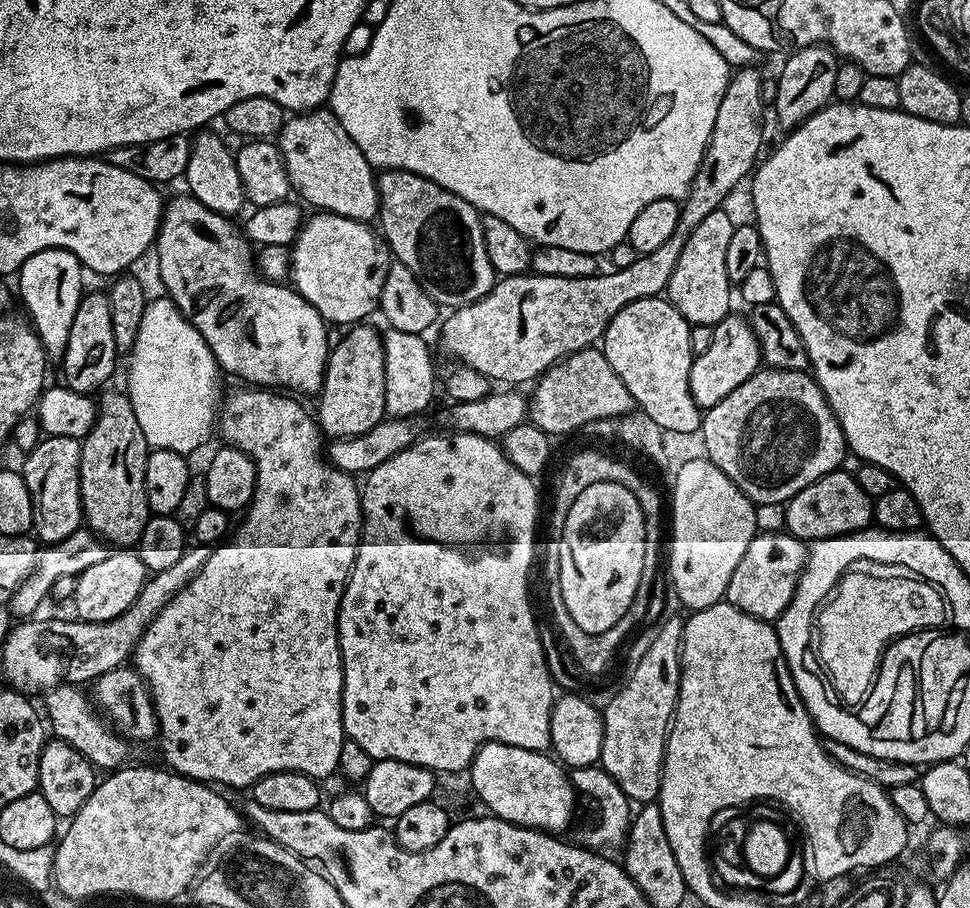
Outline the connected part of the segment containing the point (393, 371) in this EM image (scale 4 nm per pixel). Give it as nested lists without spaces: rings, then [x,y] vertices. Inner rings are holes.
[[[387,327],[383,338],[383,370],[385,373],[385,401],[384,412],[389,419],[413,419],[415,415],[424,411],[434,396],[434,388],[438,386],[438,376],[434,374],[434,366],[430,358],[430,350],[422,334],[409,334],[406,331],[394,330]]]

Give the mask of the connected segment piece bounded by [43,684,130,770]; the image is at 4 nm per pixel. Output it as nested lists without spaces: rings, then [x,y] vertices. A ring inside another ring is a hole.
[[[59,684],[56,688],[47,689],[46,695],[43,697],[44,708],[47,723],[50,725],[50,732],[55,739],[66,742],[70,746],[74,746],[74,750],[78,750],[78,754],[82,754],[92,763],[93,768],[97,770],[115,770],[125,767],[128,756],[129,741],[125,740],[115,727],[97,709],[94,707],[93,701],[84,697],[85,689],[75,684]]]

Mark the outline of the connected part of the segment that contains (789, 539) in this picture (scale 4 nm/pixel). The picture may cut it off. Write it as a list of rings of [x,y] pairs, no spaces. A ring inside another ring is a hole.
[[[786,530],[780,532],[761,531],[752,541],[750,546],[746,546],[746,554],[742,554],[742,562],[738,562],[734,574],[730,574],[728,589],[724,591],[724,600],[729,604],[738,606],[746,614],[750,614],[759,620],[769,622],[776,621],[790,606],[790,602],[795,596],[795,590],[800,582],[800,577],[806,571],[806,560],[804,564],[805,541],[800,540],[797,536],[791,536]]]

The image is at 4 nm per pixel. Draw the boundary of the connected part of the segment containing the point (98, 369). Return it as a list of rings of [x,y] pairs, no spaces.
[[[85,291],[71,323],[69,342],[66,344],[62,373],[63,383],[70,390],[85,394],[96,394],[116,372],[118,353],[114,342],[114,326],[110,319],[108,292]]]

